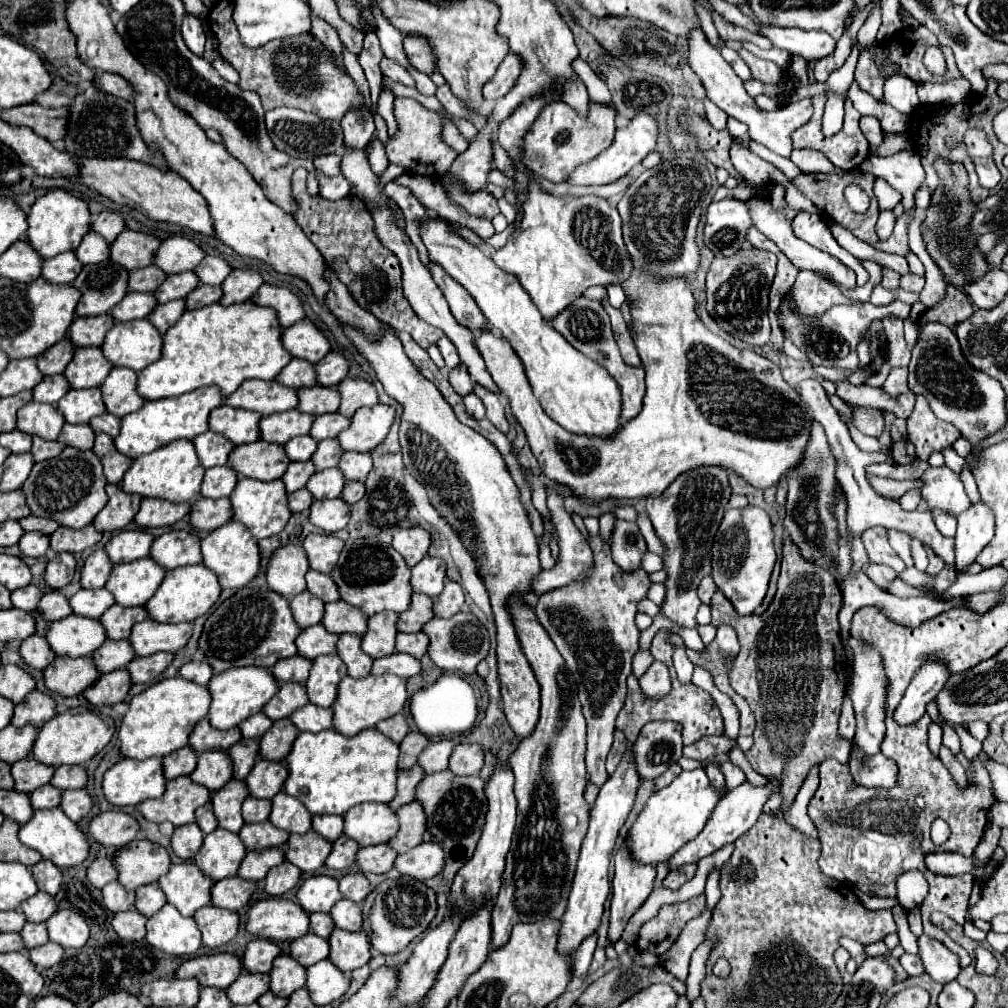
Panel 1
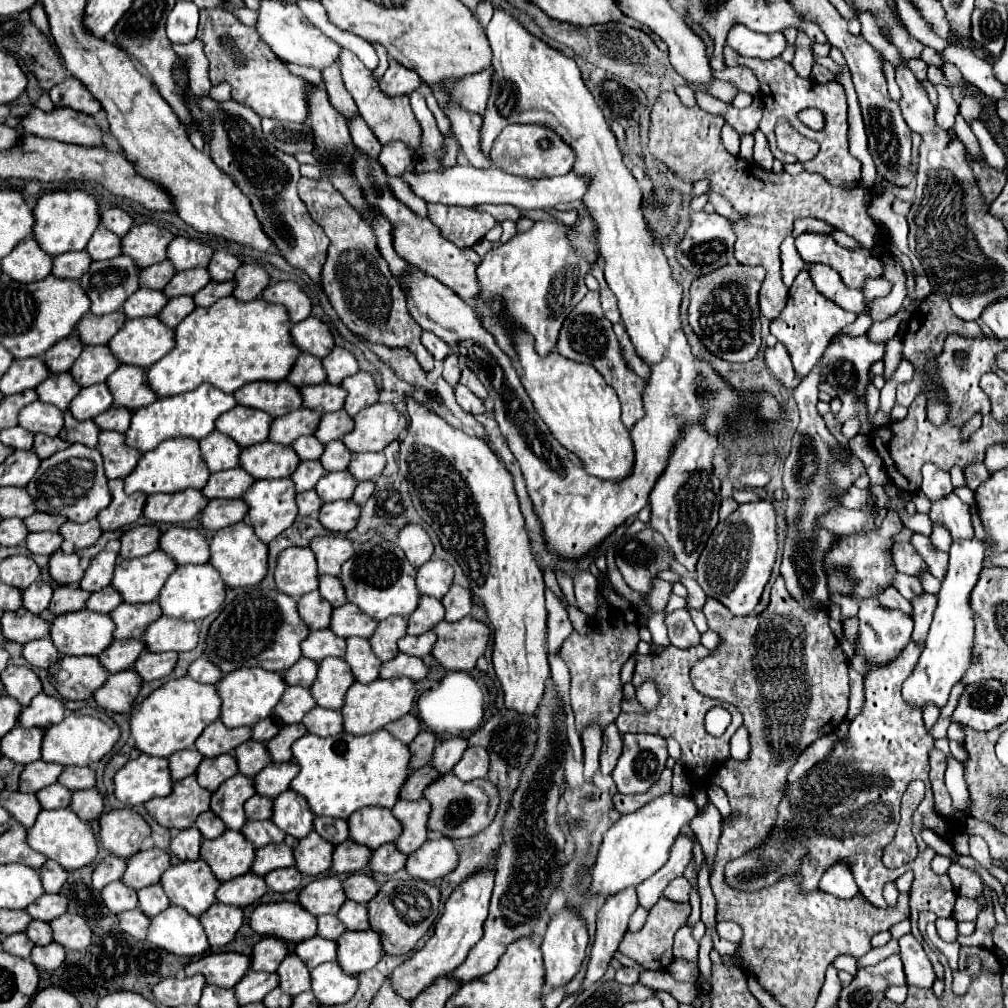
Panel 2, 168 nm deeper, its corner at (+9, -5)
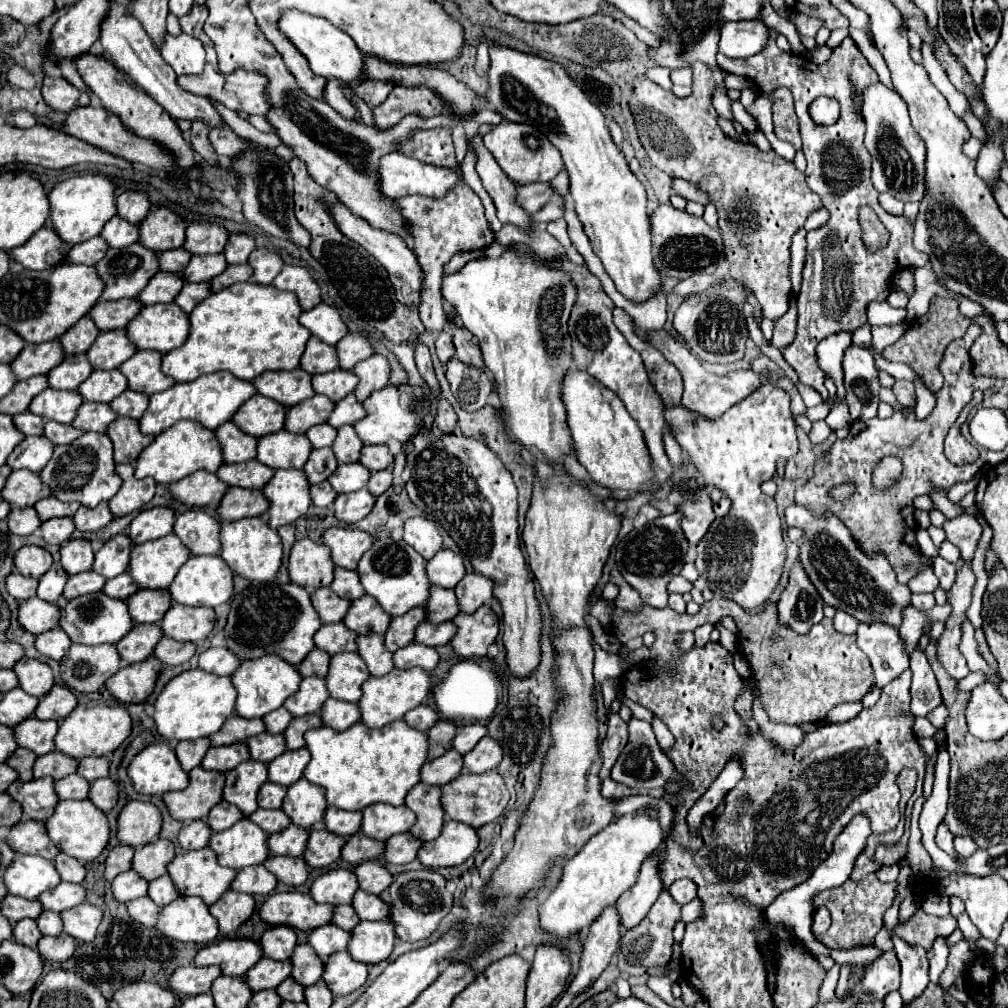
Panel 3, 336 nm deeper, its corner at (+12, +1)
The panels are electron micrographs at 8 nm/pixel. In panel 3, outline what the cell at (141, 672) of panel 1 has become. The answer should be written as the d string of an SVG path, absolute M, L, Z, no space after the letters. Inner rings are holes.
M164 636L158 642L158 646L154 648L152 654L164 666L178 666L178 664L188 662L194 652L196 652L196 644L192 644L192 642L176 642L176 640Z

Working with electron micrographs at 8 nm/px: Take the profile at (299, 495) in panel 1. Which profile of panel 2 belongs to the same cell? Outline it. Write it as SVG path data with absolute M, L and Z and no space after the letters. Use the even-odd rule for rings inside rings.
M309 490L303 494L297 494L297 506L299 506L301 516L309 516L309 514L319 512L319 508L323 506L323 500L317 496L315 490Z

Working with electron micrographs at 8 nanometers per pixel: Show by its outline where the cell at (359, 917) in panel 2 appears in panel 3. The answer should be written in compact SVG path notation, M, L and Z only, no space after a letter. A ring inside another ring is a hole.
M356 890L356 896L352 900L352 908L356 910L360 920L384 920L388 918L388 904L384 904L378 896Z

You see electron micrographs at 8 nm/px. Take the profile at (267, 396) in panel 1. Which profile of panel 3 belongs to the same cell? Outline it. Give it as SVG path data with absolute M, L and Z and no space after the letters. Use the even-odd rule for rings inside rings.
M292 370L292 372L264 372L252 380L258 394L272 398L280 402L282 406L290 408L302 400L308 400L314 396L310 374L304 370Z

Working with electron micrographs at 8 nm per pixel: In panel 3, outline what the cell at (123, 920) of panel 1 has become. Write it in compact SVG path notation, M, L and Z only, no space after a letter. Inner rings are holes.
M142 896L142 898L136 898L136 900L128 902L128 914L132 916L132 920L152 928L156 924L160 908L148 896Z

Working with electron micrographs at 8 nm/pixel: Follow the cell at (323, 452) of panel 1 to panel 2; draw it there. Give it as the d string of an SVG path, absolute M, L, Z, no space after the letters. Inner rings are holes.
M335 440L335 442L329 442L325 446L325 452L323 452L323 458L319 458L321 464L325 468L335 468L335 470L347 470L349 462L351 462L351 450L343 444L343 440Z

